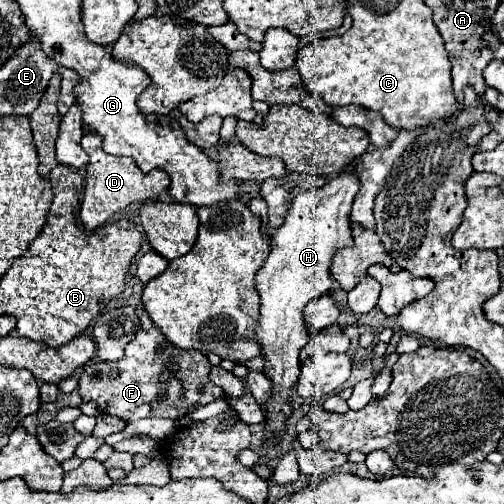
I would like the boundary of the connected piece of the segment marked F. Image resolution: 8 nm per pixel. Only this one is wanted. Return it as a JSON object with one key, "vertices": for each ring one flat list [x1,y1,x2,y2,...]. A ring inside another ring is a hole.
{"vertices":[[152,327,150,331,138,331,136,337,126,345,126,353,120,361,92,361,84,367,84,373,80,375,78,391,84,401,94,401,98,409,106,415,120,417,122,421,138,421,144,417,168,417,168,419,178,420,184,417,184,413,198,405,212,403,216,399,224,397,224,391,216,387,208,379,208,357,196,349,190,351,172,351,168,347,168,339,162,335,158,327]]}

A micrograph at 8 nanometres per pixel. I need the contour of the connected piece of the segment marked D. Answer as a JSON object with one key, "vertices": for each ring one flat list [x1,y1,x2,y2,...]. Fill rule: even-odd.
{"vertices":[[88,133,82,137,82,149,88,153,90,163,86,167,86,187,84,199,80,205,80,219,88,231,104,225,116,211,124,209,130,203,156,199,162,191,170,187,170,177,164,169,152,169,150,173,142,173,134,159,116,157,102,151,102,139,96,133]]}

